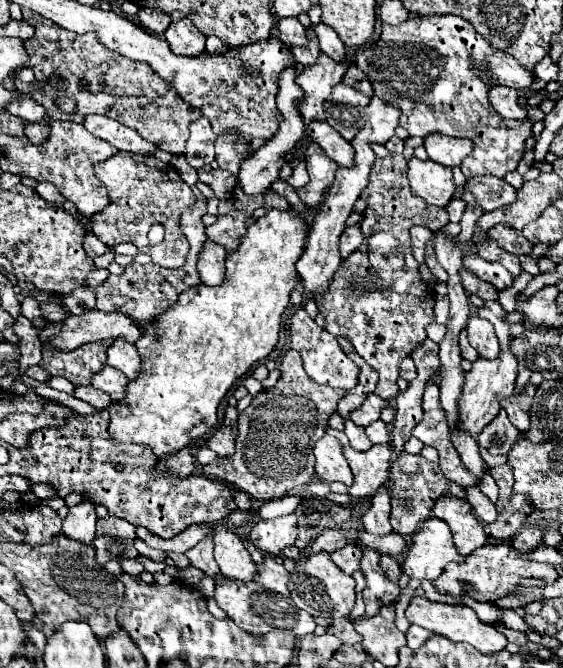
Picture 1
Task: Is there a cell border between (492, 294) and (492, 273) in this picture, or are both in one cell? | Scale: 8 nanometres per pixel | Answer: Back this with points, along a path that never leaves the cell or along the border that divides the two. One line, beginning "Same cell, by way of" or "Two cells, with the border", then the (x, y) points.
Two cells, with the border (463, 267), (467, 268), (480, 280), (485, 280), (488, 284), (492, 284), (500, 292)

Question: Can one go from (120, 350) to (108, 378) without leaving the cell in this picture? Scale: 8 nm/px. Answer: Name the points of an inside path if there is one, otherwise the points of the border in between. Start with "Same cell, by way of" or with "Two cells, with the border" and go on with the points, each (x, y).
Two cells, with the border (107, 365), (113, 366), (114, 368), (116, 368), (117, 371), (123, 372), (129, 381)

